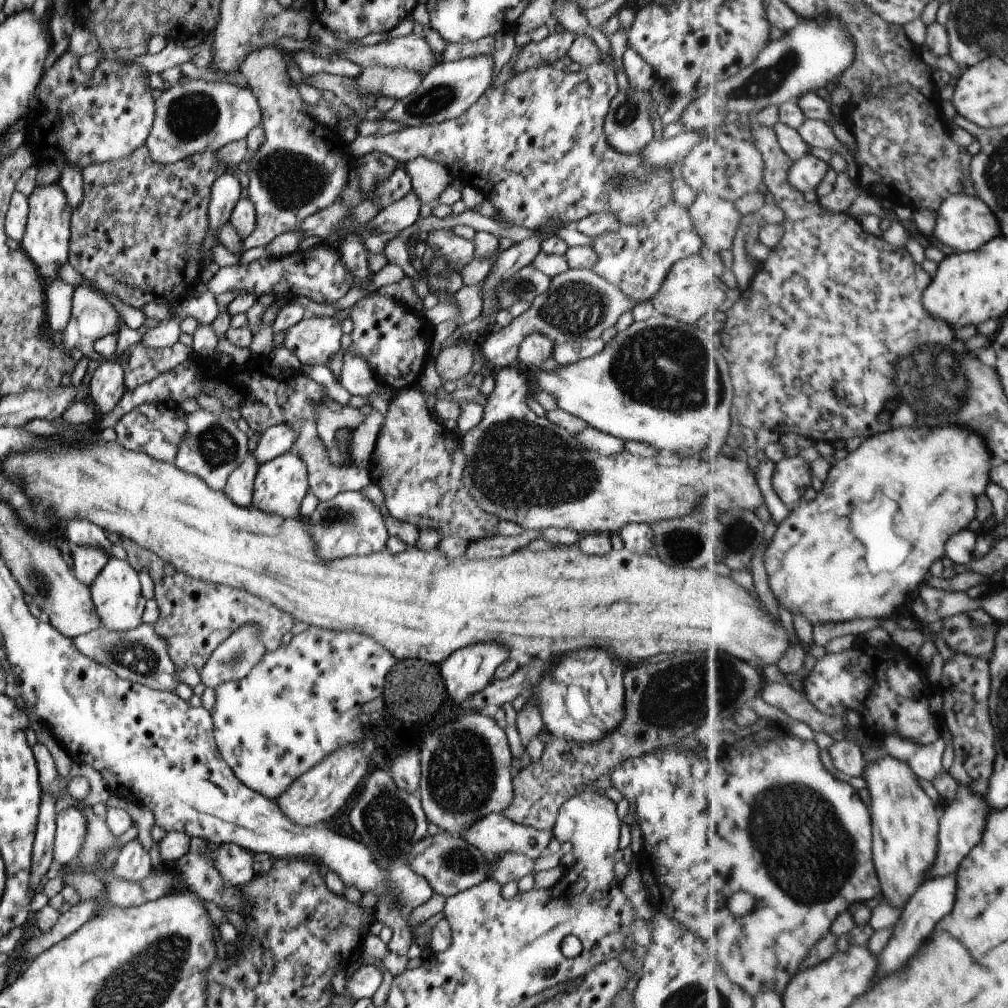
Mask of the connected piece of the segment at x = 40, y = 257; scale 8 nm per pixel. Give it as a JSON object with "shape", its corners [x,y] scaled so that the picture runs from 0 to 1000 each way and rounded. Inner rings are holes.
{"shape":[[[57,180],[47,185],[38,185],[28,195],[29,211],[26,215],[27,223],[21,247],[32,257],[38,272],[43,277],[44,282],[58,278],[58,266],[65,262],[68,258],[68,246],[70,235],[70,210],[67,196],[63,188]]]}

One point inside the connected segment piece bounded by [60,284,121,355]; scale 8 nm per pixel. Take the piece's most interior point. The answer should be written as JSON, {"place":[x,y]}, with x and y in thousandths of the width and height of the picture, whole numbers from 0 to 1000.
{"place":[91,314]}

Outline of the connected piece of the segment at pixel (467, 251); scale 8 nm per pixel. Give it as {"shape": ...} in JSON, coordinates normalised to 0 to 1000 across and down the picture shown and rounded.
{"shape":[[[446,226],[432,229],[428,229],[424,237],[425,242],[432,248],[432,254],[444,258],[444,264],[454,270],[468,260],[472,254],[469,238],[452,234]]]}

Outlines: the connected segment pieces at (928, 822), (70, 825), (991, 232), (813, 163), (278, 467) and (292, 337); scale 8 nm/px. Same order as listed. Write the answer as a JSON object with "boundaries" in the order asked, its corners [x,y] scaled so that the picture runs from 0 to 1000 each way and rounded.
{"boundaries":[[[[876,741],[875,752],[860,760],[858,770],[865,784],[865,808],[869,821],[869,857],[876,875],[877,891],[897,903],[919,875],[919,867],[929,859],[933,841],[933,813],[930,797],[913,780],[906,762],[886,751]]],[[[68,801],[57,808],[55,813],[53,851],[62,859],[73,856],[81,841],[86,824],[86,812],[78,802]]],[[[944,193],[934,204],[928,234],[947,250],[959,251],[972,248],[988,235],[998,234],[987,208],[970,193]]],[[[802,153],[796,159],[788,162],[784,170],[785,182],[797,191],[811,189],[825,168],[823,162]]],[[[294,448],[279,450],[256,463],[251,483],[250,500],[252,503],[269,511],[296,514],[300,495],[308,488],[305,462]]],[[[306,309],[301,317],[282,329],[282,344],[296,355],[300,362],[325,363],[329,352],[337,347],[339,330],[339,318],[332,314],[313,313]]]]}

